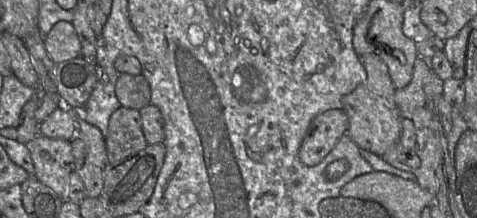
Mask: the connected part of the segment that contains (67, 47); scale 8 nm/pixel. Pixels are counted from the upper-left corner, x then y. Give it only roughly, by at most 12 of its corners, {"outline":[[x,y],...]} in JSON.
{"outline":[[57,22],[44,37],[55,64],[81,56],[73,23]]}

